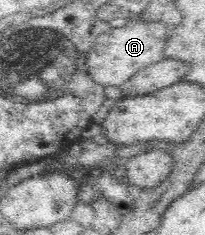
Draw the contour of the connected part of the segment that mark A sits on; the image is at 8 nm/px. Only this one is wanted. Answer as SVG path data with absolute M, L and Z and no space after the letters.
M128 20L122 28L110 28L106 33L94 38L92 49L88 52L86 65L94 81L104 86L120 87L128 82L136 72L164 58L168 27L163 21Z

